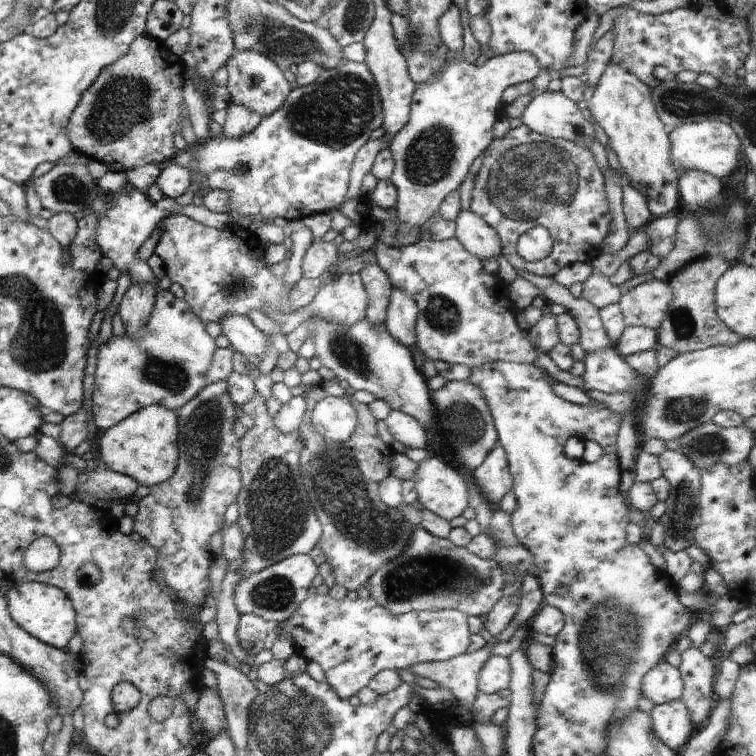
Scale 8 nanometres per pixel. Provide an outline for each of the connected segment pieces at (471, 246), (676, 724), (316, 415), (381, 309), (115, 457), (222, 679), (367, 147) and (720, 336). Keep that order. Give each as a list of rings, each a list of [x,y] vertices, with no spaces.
[[[462,208],[457,216],[455,237],[478,260],[496,259],[502,253],[502,242],[496,230],[468,208]]]
[[[681,699],[657,704],[650,712],[654,734],[673,751],[688,742],[693,731],[692,720]]]
[[[345,395],[323,397],[311,412],[314,430],[324,439],[338,443],[352,436],[358,419],[358,410]]]
[[[378,263],[368,264],[359,273],[368,296],[366,311],[368,322],[385,324],[386,308],[388,308],[393,287],[390,279]]]
[[[150,405],[131,414],[102,433],[100,454],[108,469],[130,476],[144,486],[157,486],[176,472],[180,454],[177,413],[161,405]]]
[[[206,656],[202,667],[212,670],[217,678],[217,692],[222,698],[226,731],[235,750],[248,748],[248,708],[258,698],[258,690],[242,671],[223,659]]]
[[[382,136],[378,139],[370,139],[366,144],[360,147],[356,152],[352,168],[349,172],[349,190],[346,192],[345,200],[359,200],[361,199],[360,188],[362,188],[362,178],[372,170],[376,156],[380,154],[380,150],[389,148],[392,139]]]
[[[718,254],[705,255],[688,262],[676,270],[667,281],[672,288],[673,298],[666,316],[657,330],[658,347],[670,348],[677,354],[698,351],[710,346],[740,344],[740,336],[734,334],[718,318],[715,305],[715,286],[717,280],[730,268],[730,262]]]

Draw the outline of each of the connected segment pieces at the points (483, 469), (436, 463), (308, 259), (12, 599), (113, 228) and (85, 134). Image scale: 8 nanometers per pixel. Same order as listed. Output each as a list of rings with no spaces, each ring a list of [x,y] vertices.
[[[500,444],[488,452],[486,460],[473,470],[472,478],[478,484],[478,488],[482,490],[482,494],[486,496],[486,500],[498,507],[500,500],[513,487],[506,452]]]
[[[431,454],[418,462],[415,474],[415,489],[418,502],[450,521],[468,507],[468,488],[462,475],[441,457]]]
[[[312,240],[303,256],[302,277],[318,279],[322,272],[331,270],[341,258],[338,247],[332,241]]]
[[[36,581],[25,584],[10,583],[5,597],[12,620],[40,642],[62,649],[77,634],[76,610],[72,600],[59,588]]]
[[[128,185],[124,192],[117,194],[103,194],[107,199],[109,208],[98,219],[98,228],[96,228],[96,244],[100,246],[103,256],[112,260],[113,267],[120,270],[121,274],[128,274],[136,284],[154,284],[158,289],[159,280],[152,273],[148,264],[138,256],[138,250],[158,226],[158,222],[171,214],[186,215],[196,222],[207,227],[215,229],[226,228],[230,225],[229,213],[217,213],[208,210],[201,202],[180,206],[176,199],[162,197],[158,202],[152,202],[147,193],[138,190],[133,185]]]
[[[139,34],[132,41],[132,44],[128,47],[128,54],[124,54],[122,58],[118,58],[114,64],[104,68],[98,75],[98,78],[92,83],[92,86],[82,93],[82,98],[78,102],[78,106],[72,111],[70,120],[68,121],[67,134],[70,138],[71,145],[74,151],[81,152],[90,159],[99,160],[112,171],[129,171],[139,166],[146,166],[146,164],[155,164],[163,166],[176,157],[178,150],[174,147],[174,136],[181,132],[182,124],[188,122],[188,118],[184,118],[184,108],[187,106],[184,104],[184,96],[182,96],[182,90],[184,90],[185,68],[189,65],[188,58],[181,58],[177,54],[174,54],[161,40],[149,37],[146,34]]]

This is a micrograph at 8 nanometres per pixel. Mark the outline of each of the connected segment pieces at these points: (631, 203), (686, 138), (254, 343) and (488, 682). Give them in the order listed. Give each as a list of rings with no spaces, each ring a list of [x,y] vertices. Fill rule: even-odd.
[[[631,185],[622,187],[623,190],[623,211],[626,224],[631,233],[644,230],[654,219],[653,214],[646,204],[646,198],[640,190],[636,190]]]
[[[710,118],[698,120],[698,122],[684,122],[669,130],[668,136],[670,136],[672,166],[676,170],[677,178],[688,170],[699,170],[717,179],[730,177],[736,172],[736,159],[742,144],[729,124]]]
[[[228,314],[220,320],[222,335],[230,341],[231,348],[244,359],[258,356],[263,358],[271,348],[270,337],[262,333],[250,320],[240,314]]]
[[[489,656],[479,672],[477,687],[480,692],[494,694],[508,688],[512,673],[510,660],[503,656]]]

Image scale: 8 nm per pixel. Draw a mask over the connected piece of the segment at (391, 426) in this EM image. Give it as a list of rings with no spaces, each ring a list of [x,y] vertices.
[[[392,409],[392,412],[384,419],[390,434],[404,444],[407,448],[420,448],[428,450],[429,442],[422,425],[399,410]]]

